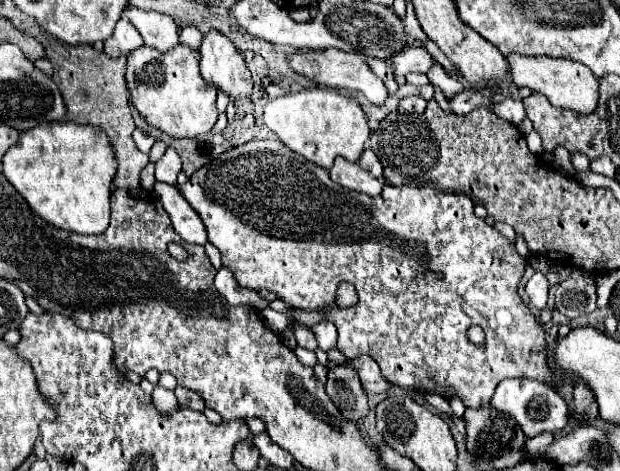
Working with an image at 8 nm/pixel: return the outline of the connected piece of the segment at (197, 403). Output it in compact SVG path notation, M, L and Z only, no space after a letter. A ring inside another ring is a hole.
M177 386L177 388L175 388L175 396L177 396L177 400L179 400L179 406L193 408L193 410L201 410L201 412L205 410L203 398L201 398L197 392L193 392L193 390L187 390L187 388Z

